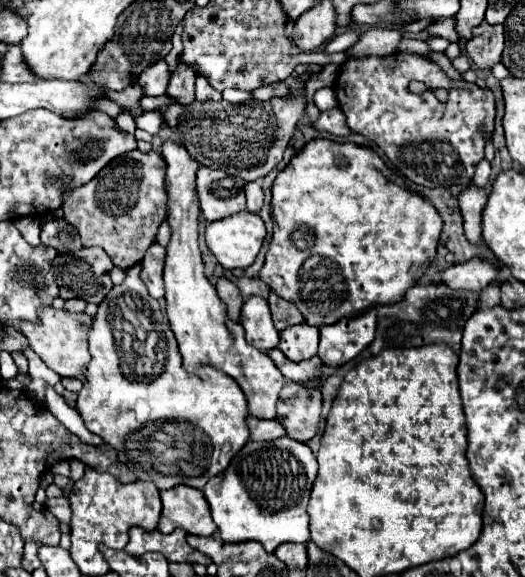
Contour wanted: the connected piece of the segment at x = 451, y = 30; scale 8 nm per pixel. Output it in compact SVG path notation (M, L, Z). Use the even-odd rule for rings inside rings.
M439 17L423 31L427 37L445 37L449 41L459 41L459 33L455 29L455 17Z

